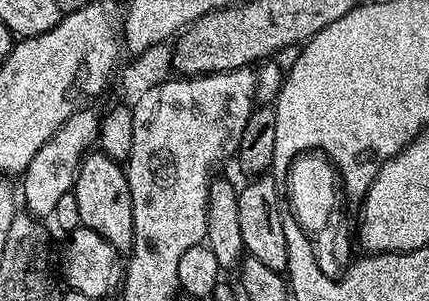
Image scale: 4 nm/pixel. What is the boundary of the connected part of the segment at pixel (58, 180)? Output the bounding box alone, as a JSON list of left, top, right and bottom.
[22,108,100,219]

